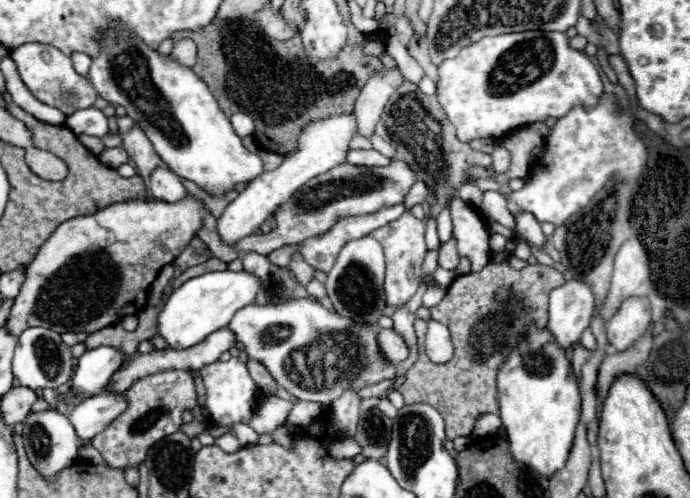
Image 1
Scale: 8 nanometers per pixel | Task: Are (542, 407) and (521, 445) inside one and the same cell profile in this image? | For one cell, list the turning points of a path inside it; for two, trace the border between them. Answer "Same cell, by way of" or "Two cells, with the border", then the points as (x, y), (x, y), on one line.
Same cell, by way of (540, 426)

